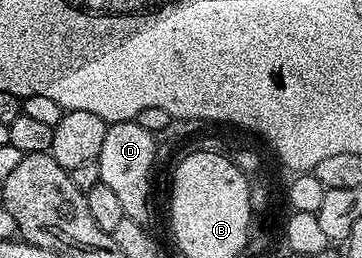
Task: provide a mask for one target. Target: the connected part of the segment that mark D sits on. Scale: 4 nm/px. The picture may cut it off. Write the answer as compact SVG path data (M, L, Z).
M134 122L110 123L101 144L98 162L100 166L99 181L109 184L113 192L121 199L121 208L126 217L134 222L148 223L151 206L151 178L155 170L156 135L145 132L141 124Z

